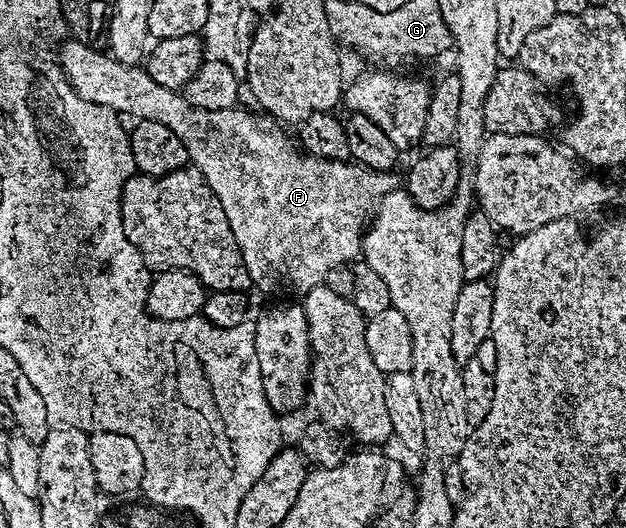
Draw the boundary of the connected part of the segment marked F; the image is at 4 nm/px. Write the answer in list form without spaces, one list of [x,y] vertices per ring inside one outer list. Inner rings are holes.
[[[70,37],[67,40],[62,51],[60,47],[62,72],[80,98],[111,107],[123,116],[131,115],[134,121],[160,121],[160,125],[168,125],[168,129],[172,129],[172,133],[184,141],[190,163],[204,173],[212,193],[216,193],[218,205],[223,207],[228,217],[241,266],[255,288],[258,286],[266,295],[302,297],[312,288],[323,286],[329,271],[336,270],[341,263],[353,264],[361,256],[362,237],[368,220],[373,216],[378,202],[399,186],[399,176],[397,179],[396,174],[389,171],[371,171],[358,162],[321,159],[309,153],[298,155],[299,148],[293,142],[290,144],[280,132],[265,127],[256,116],[246,111],[209,111],[194,107],[186,100],[185,94],[164,89],[164,85],[152,81],[145,66],[122,63],[105,50],[95,49],[79,39]]]

